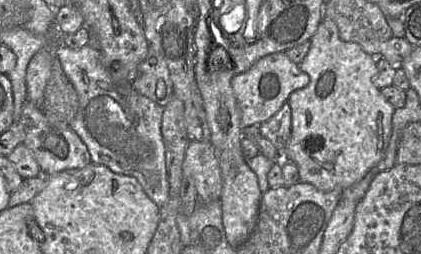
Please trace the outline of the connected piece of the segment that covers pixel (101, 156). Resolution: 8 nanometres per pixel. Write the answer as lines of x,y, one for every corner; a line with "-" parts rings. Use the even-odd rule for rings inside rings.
48,45
39,50
30,60
26,71
27,101
41,107
44,90
53,73
53,61
57,58
65,75
77,92
79,107
69,127
81,138
91,156
91,163
107,166
112,172
134,177
148,197
162,208
169,198
169,182
165,159
161,124
164,106
140,94
130,86
117,86
108,69
101,62
99,50
88,45
72,49
66,46
50,48

